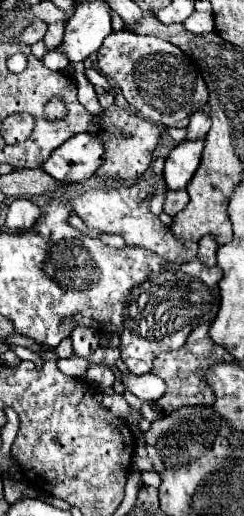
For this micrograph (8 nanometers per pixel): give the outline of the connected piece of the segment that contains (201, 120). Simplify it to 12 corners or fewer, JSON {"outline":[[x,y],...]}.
{"outline":[[208,106],[190,118],[184,142],[202,140],[210,130]]}

